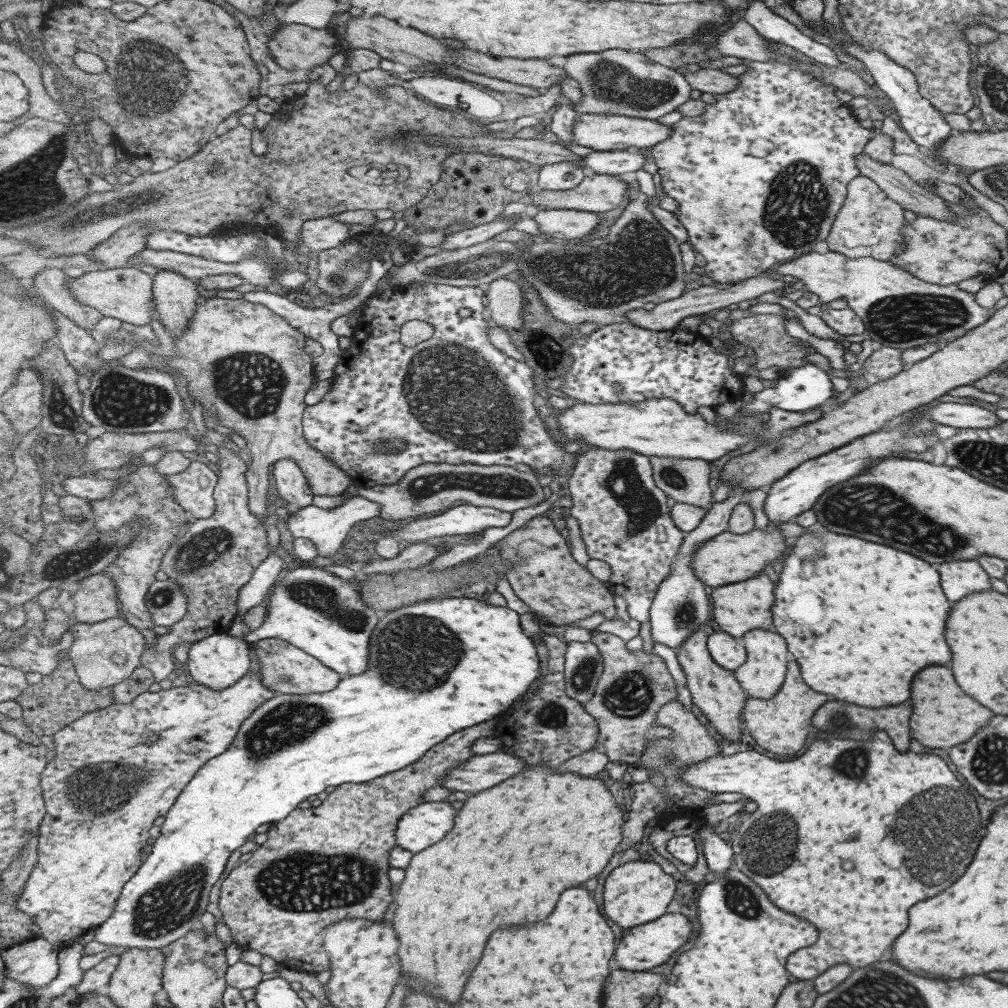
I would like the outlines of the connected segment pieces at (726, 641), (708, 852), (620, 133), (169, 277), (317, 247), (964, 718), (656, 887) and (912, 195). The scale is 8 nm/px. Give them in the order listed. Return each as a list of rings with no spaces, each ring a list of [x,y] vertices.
[[[721,630],[707,635],[707,648],[710,656],[724,669],[734,671],[746,659],[746,650],[737,644],[737,639]]]
[[[703,827],[696,832],[696,838],[702,842],[701,848],[706,860],[706,867],[713,874],[722,875],[733,866],[732,849],[729,843],[719,838],[711,827]]]
[[[582,114],[574,124],[574,143],[593,151],[647,149],[667,140],[673,132],[672,126],[661,125],[648,118],[633,118],[618,114]]]
[[[160,270],[153,278],[158,318],[167,333],[177,338],[195,320],[201,302],[198,284],[171,270]]]
[[[321,217],[308,220],[302,228],[303,245],[297,246],[297,251],[303,256],[309,252],[321,253],[351,239],[350,224],[339,223],[332,217]]]
[[[927,666],[921,668],[911,678],[911,708],[915,714],[909,716],[909,732],[911,738],[921,742],[927,748],[949,748],[955,744],[965,742],[971,738],[977,728],[985,726],[989,718],[993,716],[987,708],[971,700],[967,694],[963,694],[957,684],[953,682],[953,676],[943,666]]]
[[[637,860],[615,867],[605,884],[605,912],[621,928],[629,929],[660,919],[677,894],[675,878],[655,862]]]
[[[861,153],[856,156],[856,166],[859,175],[870,178],[887,198],[900,204],[904,210],[940,221],[954,219],[954,214],[947,209],[941,197],[928,191],[922,184],[914,183],[890,163],[881,163]]]

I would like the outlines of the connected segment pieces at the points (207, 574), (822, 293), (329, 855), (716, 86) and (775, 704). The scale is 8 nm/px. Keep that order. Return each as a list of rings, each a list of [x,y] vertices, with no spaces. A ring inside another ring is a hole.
[[[218,446],[220,457],[218,485],[214,490],[217,508],[216,513],[207,520],[193,520],[187,533],[180,535],[170,546],[162,562],[162,571],[168,578],[178,582],[188,598],[188,611],[183,620],[169,628],[169,632],[155,643],[154,647],[146,648],[143,653],[142,666],[154,672],[157,682],[165,680],[173,668],[169,659],[177,658],[176,646],[182,642],[199,642],[214,634],[229,632],[240,611],[238,602],[242,596],[242,588],[254,578],[258,566],[270,555],[270,534],[264,522],[249,511],[249,484],[245,478],[248,461],[228,446]]]
[[[809,252],[774,267],[774,273],[796,278],[803,289],[827,304],[841,299],[864,324],[868,344],[896,348],[900,351],[925,343],[950,342],[973,327],[989,320],[991,313],[978,306],[974,294],[959,290],[956,285],[940,286],[925,283],[888,260],[870,257],[847,258],[837,252]]]
[[[497,719],[489,720],[457,732],[401,771],[371,782],[340,784],[327,794],[320,805],[308,809],[296,808],[286,819],[274,823],[267,833],[268,839],[248,861],[240,863],[224,880],[218,907],[222,910],[223,921],[230,929],[233,941],[243,949],[256,950],[261,955],[270,956],[279,965],[294,970],[311,973],[330,970],[331,957],[324,952],[324,941],[319,936],[324,936],[327,927],[340,920],[364,918],[379,922],[391,917],[396,897],[390,879],[393,868],[390,861],[391,850],[398,846],[398,822],[406,812],[426,802],[425,794],[431,788],[442,785],[452,768],[473,759],[475,744],[479,739],[494,737],[498,724]]]
[[[700,68],[695,72],[683,70],[683,73],[689,84],[701,93],[726,93],[732,91],[738,83],[735,77],[719,69]]]
[[[791,658],[786,664],[786,677],[771,698],[747,697],[746,703],[742,706],[747,736],[759,747],[773,754],[793,754],[801,750],[805,744],[805,738],[812,729],[813,713],[827,702],[827,696],[817,694],[803,682],[802,678],[799,678],[799,672],[797,663]]]

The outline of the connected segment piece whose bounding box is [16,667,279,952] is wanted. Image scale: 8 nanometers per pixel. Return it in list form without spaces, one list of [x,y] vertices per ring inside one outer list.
[[[259,667],[258,671],[245,675],[238,683],[229,688],[212,689],[198,683],[196,685],[183,684],[158,692],[147,691],[137,696],[133,702],[113,703],[107,708],[90,712],[55,734],[53,738],[56,755],[46,766],[47,770],[42,774],[47,814],[39,830],[39,861],[35,871],[31,873],[30,879],[20,894],[20,901],[16,902],[16,906],[19,906],[18,910],[25,915],[29,915],[32,921],[39,925],[40,932],[38,938],[47,939],[49,942],[52,942],[56,945],[57,951],[60,952],[66,947],[73,946],[81,938],[81,934],[94,930],[97,926],[105,924],[111,918],[111,915],[115,912],[115,906],[117,906],[115,902],[119,900],[123,886],[135,876],[137,870],[141,869],[143,858],[137,856],[137,854],[143,854],[145,846],[149,846],[149,840],[153,840],[149,837],[149,830],[155,826],[155,820],[165,816],[171,810],[175,800],[183,793],[189,781],[195,778],[195,774],[201,770],[201,766],[205,766],[205,763],[209,762],[211,758],[215,758],[215,756],[219,756],[219,754],[229,750],[231,744],[234,744],[234,740],[237,738],[242,725],[249,720],[250,716],[263,703],[275,698],[277,695],[279,695],[279,692],[271,690],[266,684],[262,683],[262,672]]]

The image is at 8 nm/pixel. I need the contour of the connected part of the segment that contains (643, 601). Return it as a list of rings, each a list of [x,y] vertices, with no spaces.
[[[598,446],[586,448],[581,454],[569,479],[572,498],[571,516],[579,524],[581,536],[588,556],[604,560],[611,565],[613,574],[607,581],[612,592],[624,598],[630,618],[640,623],[650,622],[651,609],[659,587],[672,573],[672,566],[682,548],[682,529],[675,525],[669,496],[659,488],[653,476],[653,466],[649,456],[625,448],[624,450],[605,450]]]

